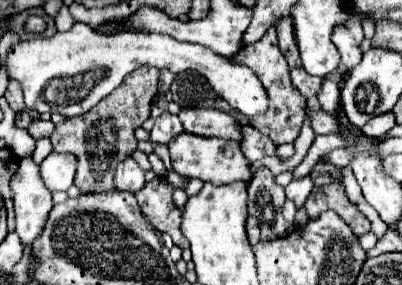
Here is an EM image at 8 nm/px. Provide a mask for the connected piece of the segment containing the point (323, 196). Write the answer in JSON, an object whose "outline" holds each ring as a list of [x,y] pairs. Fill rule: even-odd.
{"outline":[[[334,183],[334,185],[322,185],[322,187],[314,187],[312,195],[306,201],[306,211],[310,217],[316,217],[318,213],[326,211],[326,209],[334,209],[350,227],[352,231],[360,237],[364,233],[370,231],[370,221],[366,219],[364,213],[358,211],[356,205],[352,205],[344,193],[344,187]]]}

